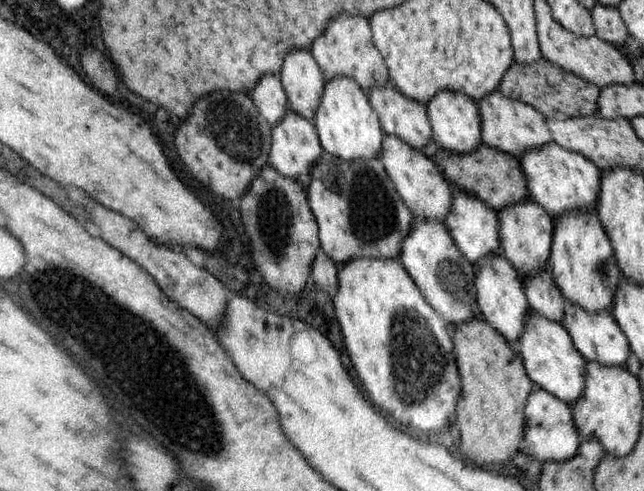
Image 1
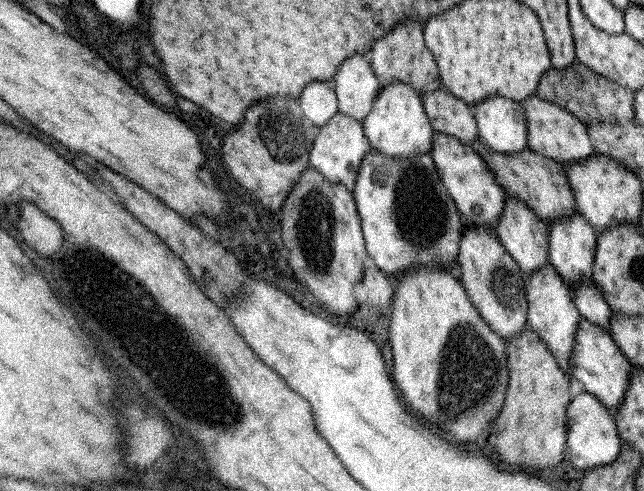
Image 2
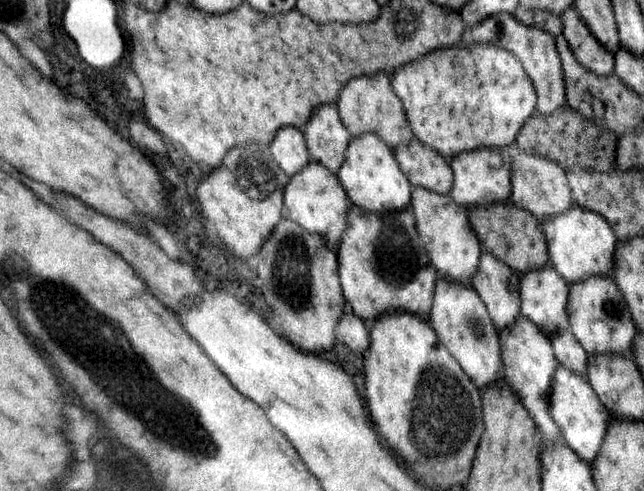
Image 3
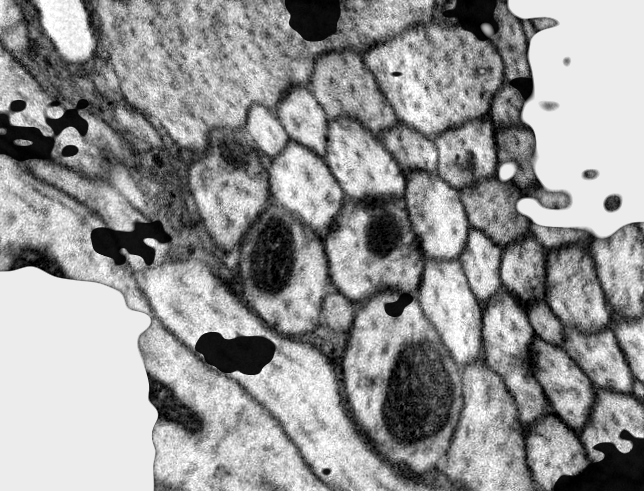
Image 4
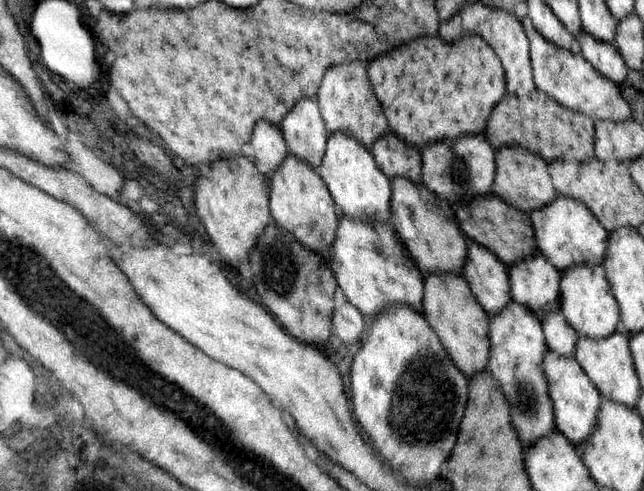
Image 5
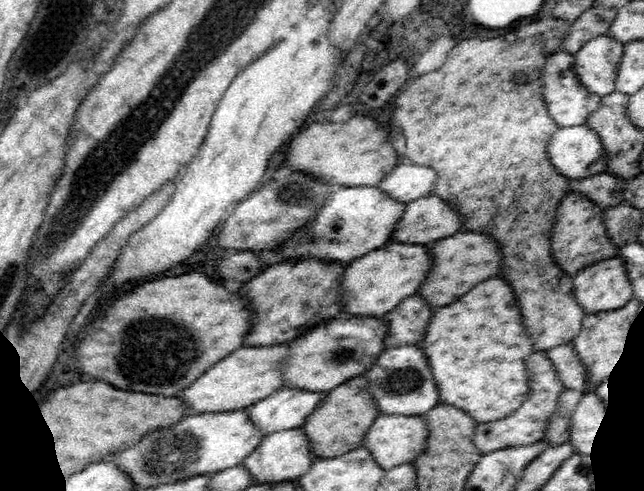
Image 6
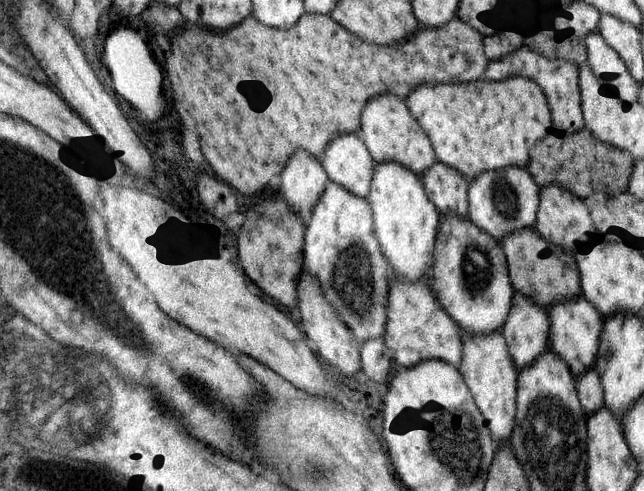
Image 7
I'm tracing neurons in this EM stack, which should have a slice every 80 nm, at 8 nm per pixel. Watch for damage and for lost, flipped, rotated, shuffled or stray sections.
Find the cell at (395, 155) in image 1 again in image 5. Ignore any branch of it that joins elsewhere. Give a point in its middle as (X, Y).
(423, 220)

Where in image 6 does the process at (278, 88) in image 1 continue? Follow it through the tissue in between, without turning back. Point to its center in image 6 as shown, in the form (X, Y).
(406, 184)

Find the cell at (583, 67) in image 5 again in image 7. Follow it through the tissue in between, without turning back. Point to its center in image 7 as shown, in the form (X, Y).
(629, 128)

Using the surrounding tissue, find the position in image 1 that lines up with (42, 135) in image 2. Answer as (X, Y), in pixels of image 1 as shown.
(1, 148)

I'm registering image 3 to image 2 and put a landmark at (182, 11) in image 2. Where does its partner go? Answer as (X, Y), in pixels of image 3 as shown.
(159, 39)

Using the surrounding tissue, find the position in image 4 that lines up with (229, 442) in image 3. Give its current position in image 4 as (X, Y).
(209, 415)

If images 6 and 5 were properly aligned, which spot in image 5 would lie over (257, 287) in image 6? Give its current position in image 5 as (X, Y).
(368, 311)

